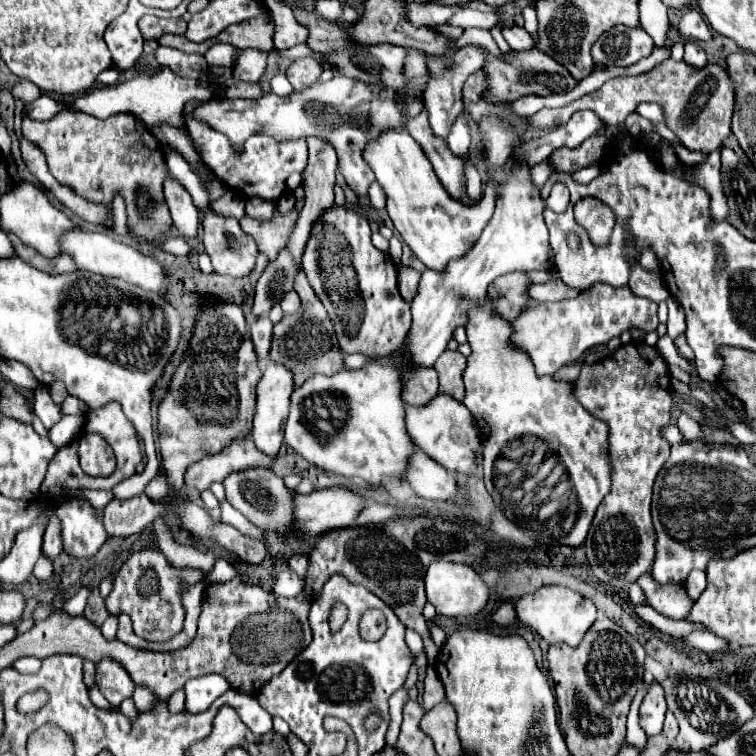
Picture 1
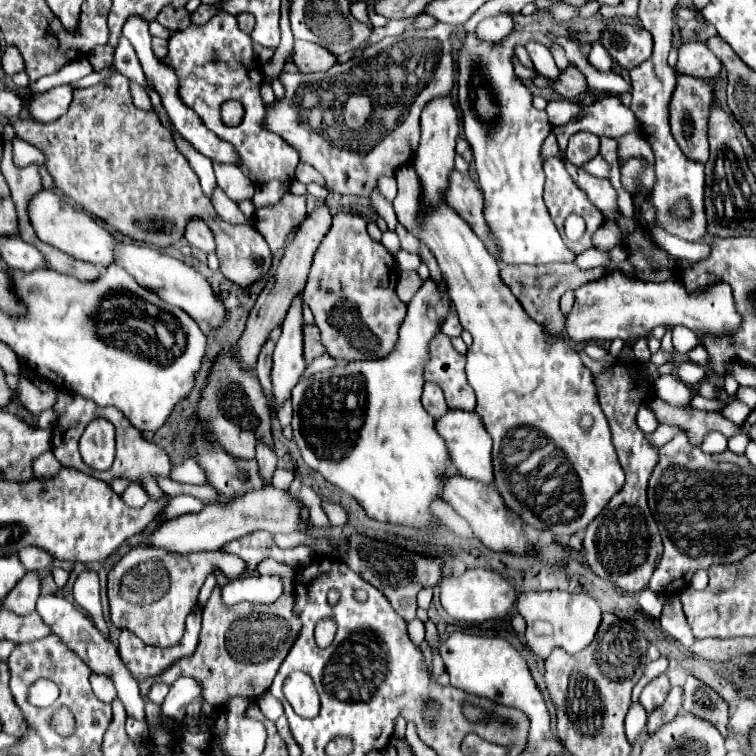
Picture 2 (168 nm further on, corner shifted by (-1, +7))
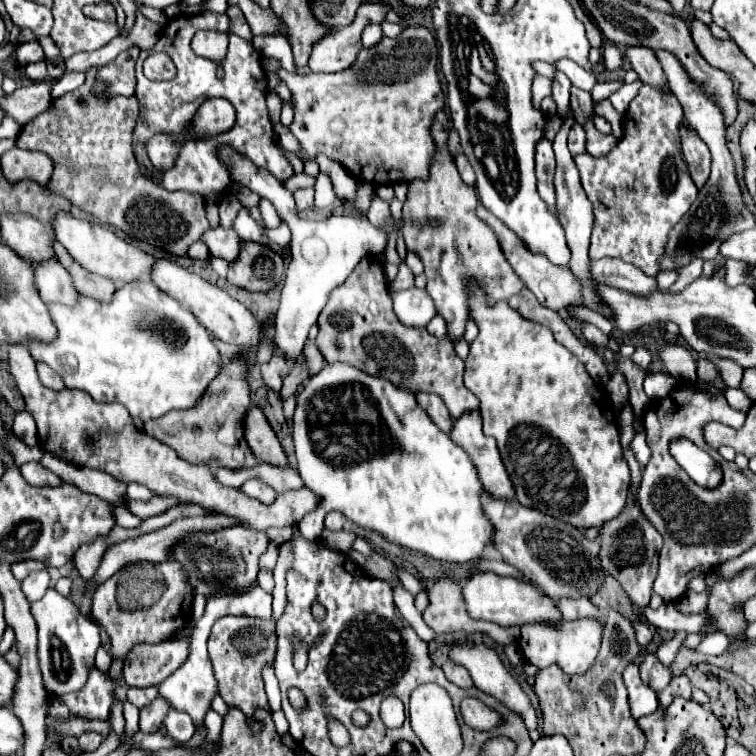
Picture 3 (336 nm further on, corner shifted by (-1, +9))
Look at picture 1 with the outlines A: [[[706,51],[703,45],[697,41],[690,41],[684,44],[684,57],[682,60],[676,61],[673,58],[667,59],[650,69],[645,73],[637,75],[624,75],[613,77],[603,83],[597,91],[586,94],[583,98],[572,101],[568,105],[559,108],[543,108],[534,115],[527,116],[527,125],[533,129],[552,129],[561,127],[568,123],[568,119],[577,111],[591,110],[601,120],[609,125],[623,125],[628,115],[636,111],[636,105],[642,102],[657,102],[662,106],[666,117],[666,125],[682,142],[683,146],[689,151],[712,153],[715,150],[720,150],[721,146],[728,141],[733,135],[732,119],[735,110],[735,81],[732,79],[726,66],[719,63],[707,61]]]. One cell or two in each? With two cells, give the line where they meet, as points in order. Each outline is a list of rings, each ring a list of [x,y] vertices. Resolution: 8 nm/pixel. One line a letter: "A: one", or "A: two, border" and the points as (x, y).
A: two, border (682, 60), (696, 67), (703, 66), (707, 61)

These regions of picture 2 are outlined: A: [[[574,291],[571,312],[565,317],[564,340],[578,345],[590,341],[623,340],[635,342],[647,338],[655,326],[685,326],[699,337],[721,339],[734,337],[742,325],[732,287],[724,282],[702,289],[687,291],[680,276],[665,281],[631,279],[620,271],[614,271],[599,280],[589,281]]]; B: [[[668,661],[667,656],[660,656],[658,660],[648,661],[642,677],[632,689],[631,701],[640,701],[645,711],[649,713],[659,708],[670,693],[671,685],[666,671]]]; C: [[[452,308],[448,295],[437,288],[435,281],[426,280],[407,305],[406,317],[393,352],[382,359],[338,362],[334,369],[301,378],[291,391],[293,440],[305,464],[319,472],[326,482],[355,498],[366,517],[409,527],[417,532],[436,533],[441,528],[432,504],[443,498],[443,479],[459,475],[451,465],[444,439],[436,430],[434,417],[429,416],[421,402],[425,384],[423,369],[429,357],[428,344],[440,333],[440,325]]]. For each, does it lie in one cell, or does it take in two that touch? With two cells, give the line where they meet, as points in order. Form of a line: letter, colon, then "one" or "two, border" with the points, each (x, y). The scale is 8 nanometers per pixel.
A: one
B: two, border (666, 673), (663, 672), (656, 675), (641, 690), (638, 699)
C: one

